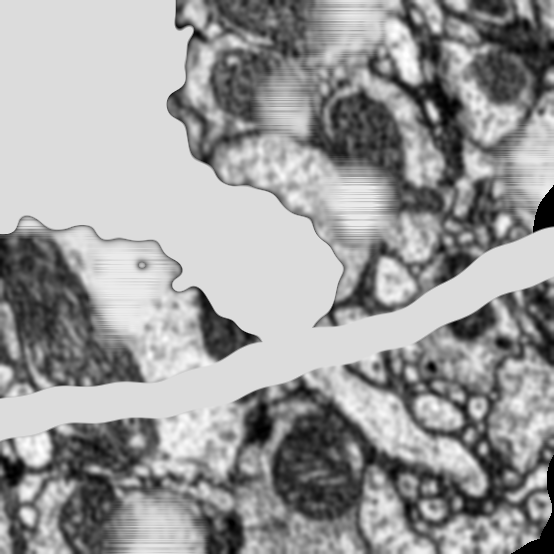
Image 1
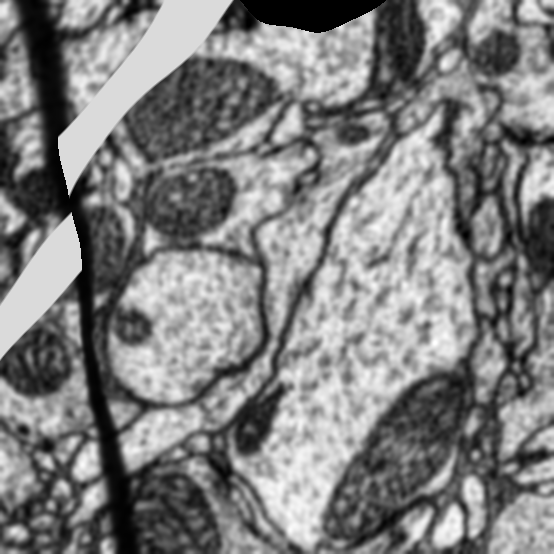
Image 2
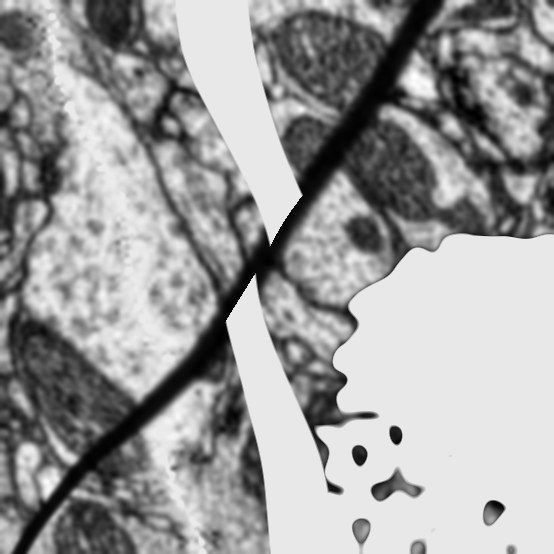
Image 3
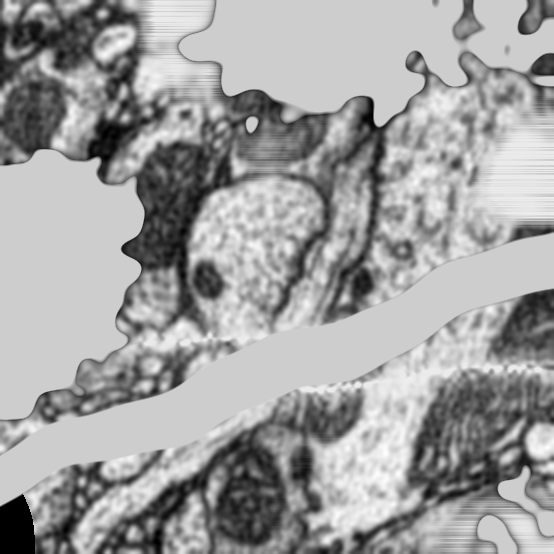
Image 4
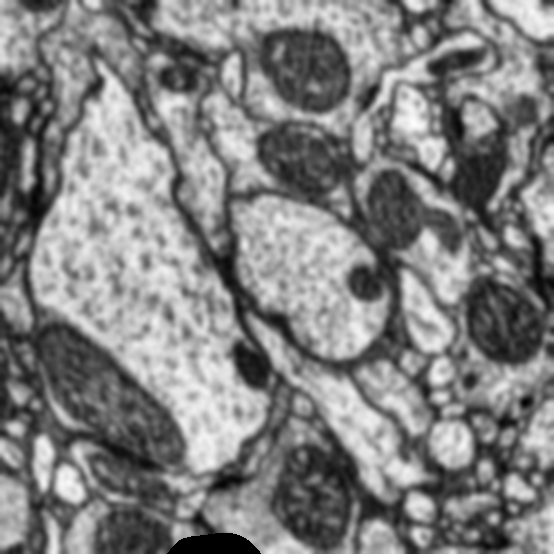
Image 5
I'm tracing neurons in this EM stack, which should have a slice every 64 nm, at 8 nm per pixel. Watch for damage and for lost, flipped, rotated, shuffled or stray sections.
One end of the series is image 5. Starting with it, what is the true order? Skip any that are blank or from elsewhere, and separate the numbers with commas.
5, 2, 3, 1, 4

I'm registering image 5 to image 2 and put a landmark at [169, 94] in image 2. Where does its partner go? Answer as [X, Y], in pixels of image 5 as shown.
[327, 55]

